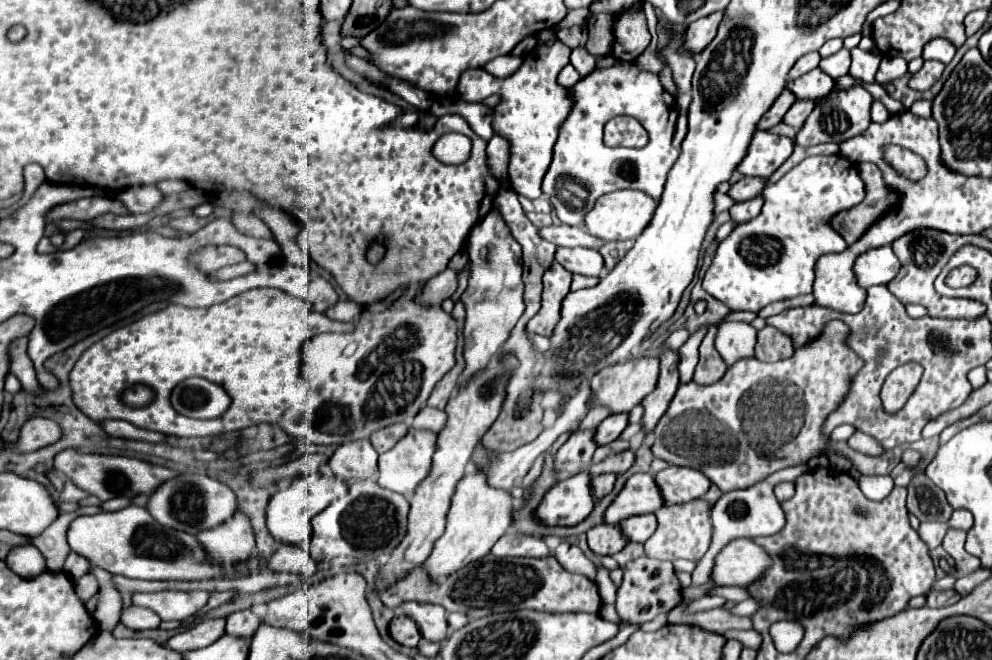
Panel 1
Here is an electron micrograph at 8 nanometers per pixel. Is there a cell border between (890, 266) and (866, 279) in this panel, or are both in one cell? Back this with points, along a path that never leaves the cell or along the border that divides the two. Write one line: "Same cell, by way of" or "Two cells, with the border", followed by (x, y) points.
Same cell, by way of (878, 268)

